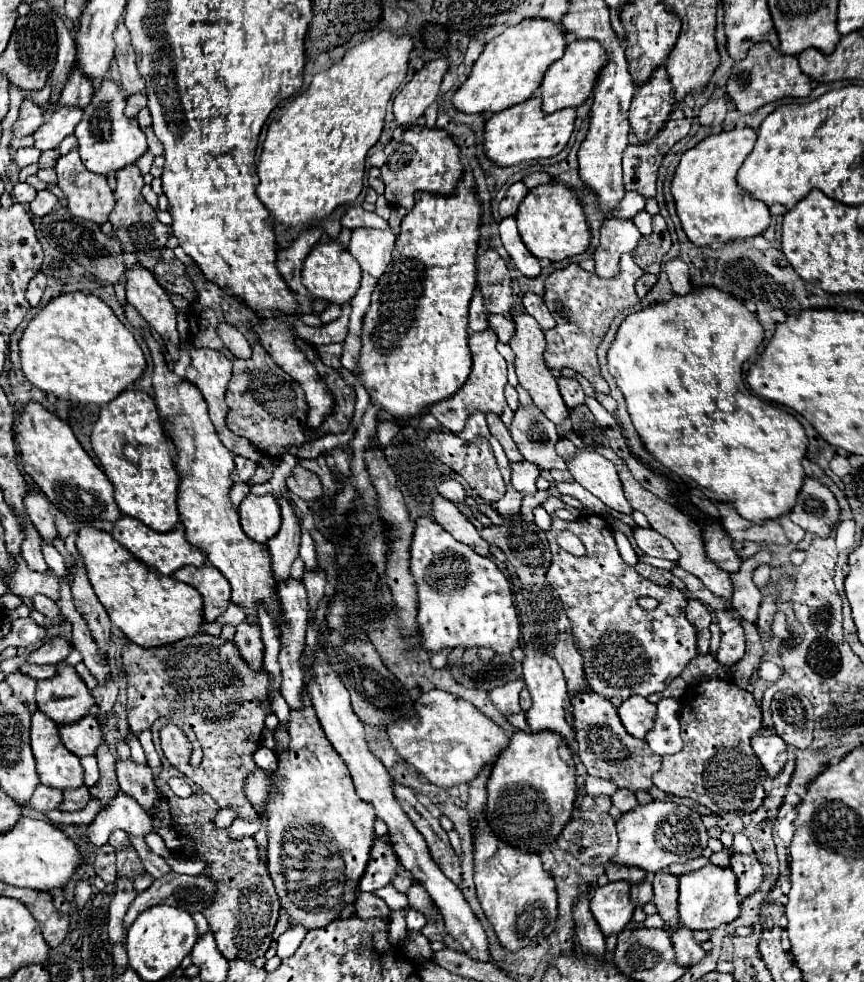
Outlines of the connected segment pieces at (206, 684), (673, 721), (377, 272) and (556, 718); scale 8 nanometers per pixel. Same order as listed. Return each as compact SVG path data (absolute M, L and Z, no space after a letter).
M204 633L156 649L142 649L128 643L122 649L122 665L128 679L126 713L132 733L138 737L144 729L150 729L154 719L158 719L158 711L180 713L178 709L196 709L192 717L186 717L186 723L204 749L202 763L198 767L182 767L182 761L190 757L190 749L164 749L164 755L172 757L176 769L192 779L204 793L212 795L220 807L234 805L238 817L256 819L256 811L248 803L242 787L244 777L258 769L252 761L252 753L260 747L258 741L264 729L264 717L270 713L266 699L270 685L268 673L264 669L250 671L234 643Z
M676 697L660 699L654 727L646 733L648 747L658 755L674 755L682 749L680 737L680 703Z
M360 227L352 231L348 251L356 257L362 271L374 277L382 277L382 273L386 271L392 259L394 243L396 243L396 235L392 229L382 231L382 229Z
M526 643L524 645L524 661L522 661L522 669L524 669L524 681L526 681L526 689L532 695L532 709L526 713L528 725L532 731L556 731L560 733L570 749L576 753L576 743L574 743L574 731L572 727L566 723L564 719L564 703L568 701L568 691L566 691L566 681L562 675L562 669L558 665L558 661L554 657L548 657L544 651L538 651L538 647L534 643Z

